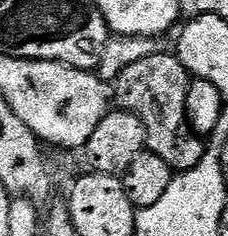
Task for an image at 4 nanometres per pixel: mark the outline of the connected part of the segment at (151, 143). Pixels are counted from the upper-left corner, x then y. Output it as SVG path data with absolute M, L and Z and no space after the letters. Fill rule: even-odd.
M164 51L140 59L130 67L125 67L113 82L115 101L120 110L137 115L145 127L147 149L153 155L161 155L165 163L176 174L189 171L201 163L208 146L204 138L191 128L187 119L187 86L189 74L174 52Z

